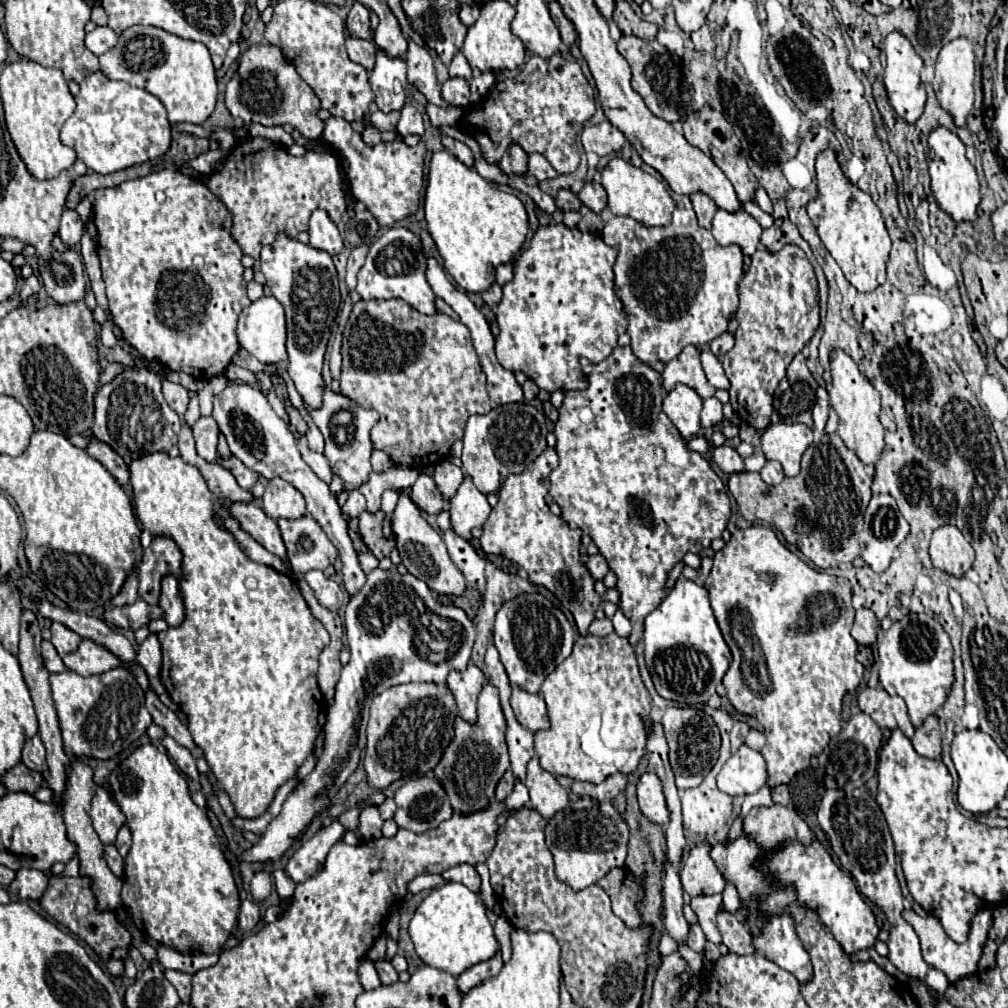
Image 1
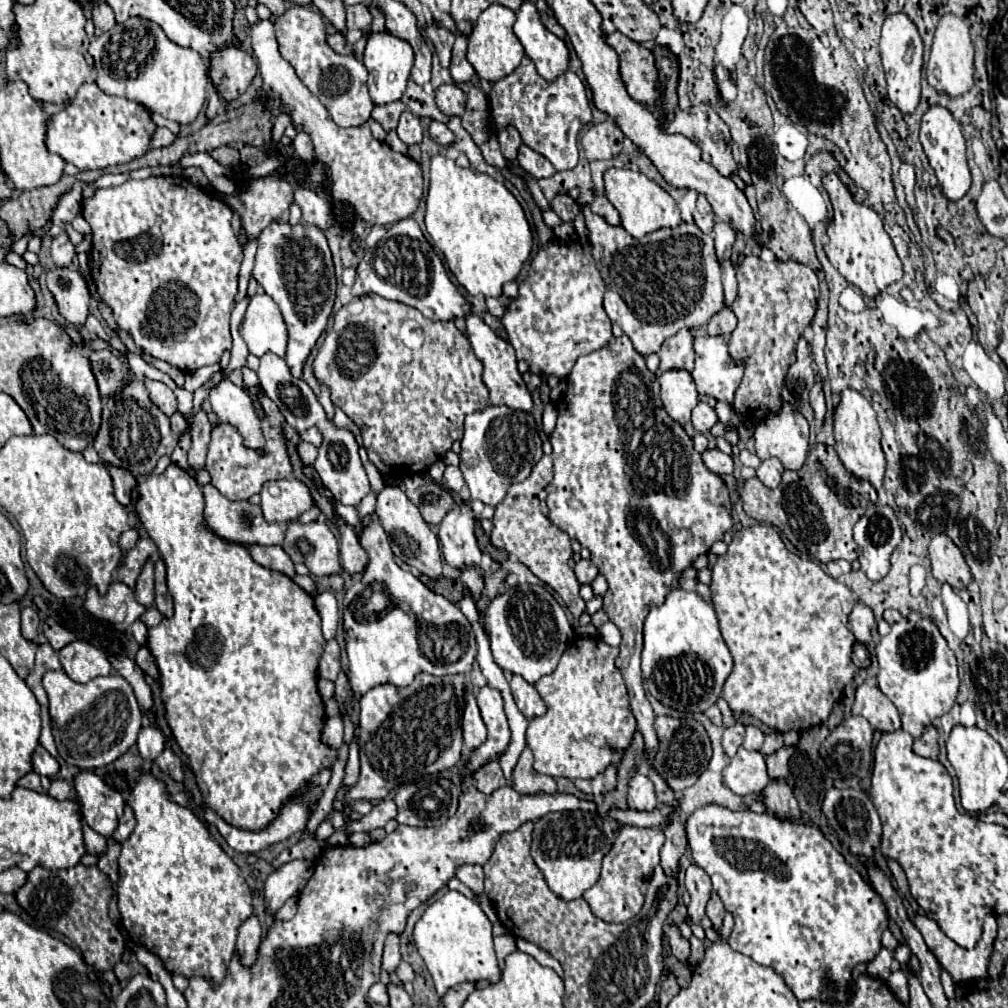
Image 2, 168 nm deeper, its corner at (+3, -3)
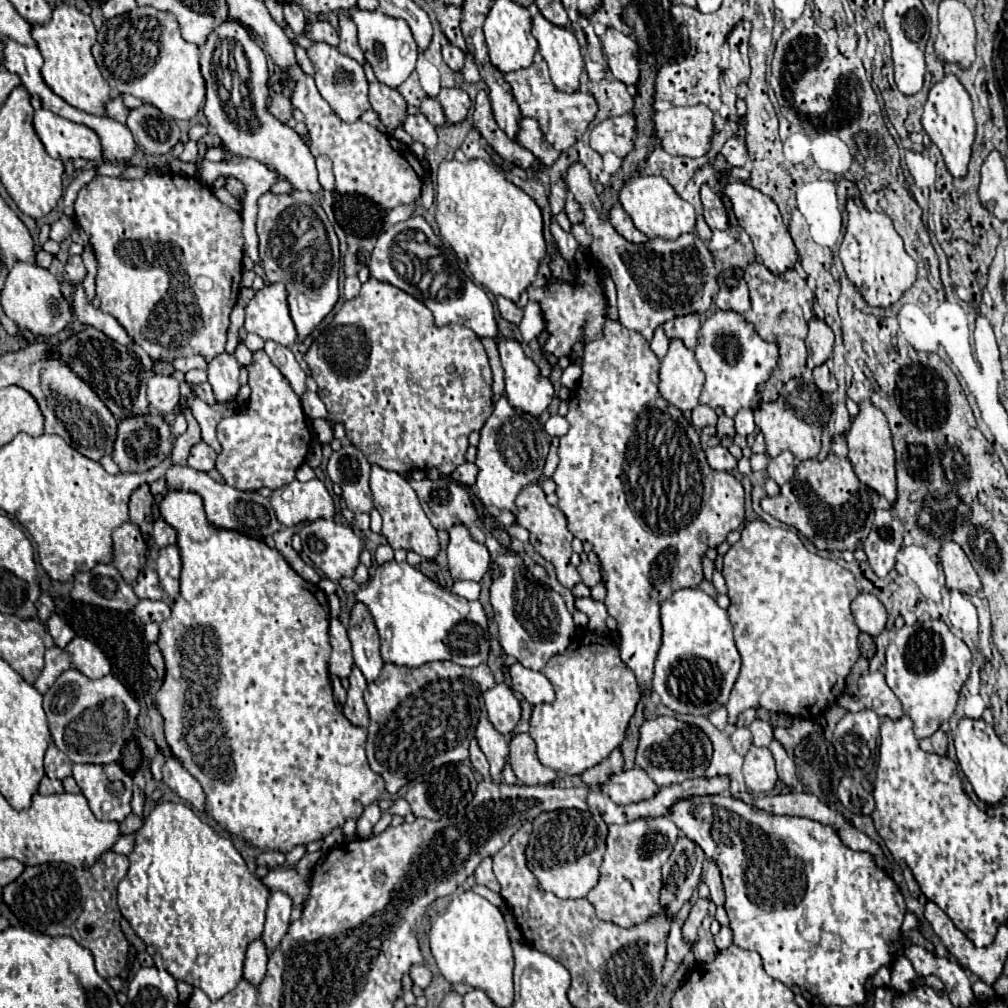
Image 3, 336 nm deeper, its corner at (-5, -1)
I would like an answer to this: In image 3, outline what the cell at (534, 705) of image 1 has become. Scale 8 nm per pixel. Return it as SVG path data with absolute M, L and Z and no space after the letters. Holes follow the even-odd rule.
M516 662L510 666L510 676L514 690L518 690L532 706L554 702L554 688L542 672L528 670Z

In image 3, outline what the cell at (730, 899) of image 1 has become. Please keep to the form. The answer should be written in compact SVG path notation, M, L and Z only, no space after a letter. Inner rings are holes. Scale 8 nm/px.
M722 926L720 932L714 936L714 942L716 946L722 950L722 948L728 948L732 944L732 928L730 926Z

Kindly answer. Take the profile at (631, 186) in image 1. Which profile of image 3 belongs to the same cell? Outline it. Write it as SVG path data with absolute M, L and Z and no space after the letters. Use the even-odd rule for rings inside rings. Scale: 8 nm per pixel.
M630 176L620 190L620 204L630 214L634 226L642 234L646 234L648 238L662 236L662 238L668 238L668 240L676 240L680 234L694 230L696 214L694 214L692 204L682 200L666 178L660 178L660 176Z

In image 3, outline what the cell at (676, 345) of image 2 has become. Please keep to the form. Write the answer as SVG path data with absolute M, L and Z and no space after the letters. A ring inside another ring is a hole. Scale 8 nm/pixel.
M694 314L692 316L682 316L682 318L666 322L662 328L664 328L668 338L680 338L684 342L684 346L694 350L696 334L700 330L700 318L694 316Z

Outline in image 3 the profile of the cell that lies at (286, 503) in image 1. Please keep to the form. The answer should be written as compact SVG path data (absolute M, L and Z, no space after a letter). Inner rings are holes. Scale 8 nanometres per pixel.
M314 478L308 482L290 482L270 496L278 522L294 526L300 522L314 522L318 518L334 518L336 504L326 486Z

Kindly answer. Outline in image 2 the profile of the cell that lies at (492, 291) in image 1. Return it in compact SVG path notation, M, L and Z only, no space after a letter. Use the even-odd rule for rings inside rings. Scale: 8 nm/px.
M500 296L500 298L486 298L486 304L488 304L488 312L496 318L502 318L506 308L508 308L508 298L506 296Z

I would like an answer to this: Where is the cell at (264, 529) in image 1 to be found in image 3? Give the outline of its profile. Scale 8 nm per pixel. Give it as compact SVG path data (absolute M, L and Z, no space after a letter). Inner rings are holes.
M170 466L166 470L166 482L168 482L168 488L198 492L204 500L204 510L206 510L210 524L214 524L218 528L236 530L236 532L242 532L242 534L252 536L252 538L266 538L266 536L272 536L274 532L280 530L280 522L276 520L276 514L270 506L270 500L256 494L256 492L240 492L232 486L226 486L226 484L212 480L206 472L192 470L188 466Z

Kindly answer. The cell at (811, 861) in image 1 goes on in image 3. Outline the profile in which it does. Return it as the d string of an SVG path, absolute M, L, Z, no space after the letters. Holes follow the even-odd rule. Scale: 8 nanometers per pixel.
M694 796L694 798L688 798L688 800L676 802L672 806L670 818L682 830L682 834L686 838L690 838L692 842L696 842L704 850L706 858L714 860L716 866L720 868L724 890L726 890L726 912L728 912L730 926L732 926L732 932L734 932L734 944L738 944L738 948L758 952L762 956L764 970L774 980L780 980L782 984L786 984L794 994L804 996L812 1006L830 1006L830 1004L856 1006L856 1004L864 1002L864 998L866 998L866 994L864 994L866 978L874 976L880 966L890 966L898 956L900 926L902 926L902 920L904 920L904 914L906 914L906 904L904 904L904 898L902 898L900 890L896 888L896 882L876 866L876 862L870 854L854 852L854 850L846 848L840 842L838 834L830 826L824 826L824 824L808 820L808 818L768 814L768 812L764 812L764 810L752 806L752 804L746 804L738 798L732 798L732 796ZM832 934L838 936L840 944L832 944Z

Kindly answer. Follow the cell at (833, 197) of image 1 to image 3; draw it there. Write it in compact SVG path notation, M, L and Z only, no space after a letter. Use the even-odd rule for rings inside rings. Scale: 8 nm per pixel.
M852 198L846 202L846 210L846 234L838 250L846 276L856 284L870 306L888 308L902 296L906 288L914 284L916 262L906 254L900 234L894 230L892 220L884 212L870 212L864 206L858 206Z

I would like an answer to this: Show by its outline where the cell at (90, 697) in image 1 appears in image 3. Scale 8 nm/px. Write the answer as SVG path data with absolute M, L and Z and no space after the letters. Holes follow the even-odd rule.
M76 668L58 676L52 688L44 694L44 712L58 750L72 762L82 764L112 764L120 760L124 744L132 738L140 714L140 704L130 696L124 684L114 676L90 680Z

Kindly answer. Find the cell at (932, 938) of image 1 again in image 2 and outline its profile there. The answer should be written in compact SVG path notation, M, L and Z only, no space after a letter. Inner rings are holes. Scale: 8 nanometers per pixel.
M916 916L916 918L914 918L914 924L916 924L916 928L920 930L920 934L924 936L928 948L932 948L932 952L934 952L934 956L938 958L938 962L942 964L942 968L946 968L946 970L952 974L954 982L980 980L980 978L986 978L986 976L988 976L988 960L990 960L992 944L994 944L996 930L998 930L994 916L986 916L986 920L984 920L984 934L982 934L980 942L976 944L976 948L972 948L972 950L966 950L966 948L958 946L956 942L952 942L952 940L940 930L940 926L938 926L934 920L930 920L928 916Z

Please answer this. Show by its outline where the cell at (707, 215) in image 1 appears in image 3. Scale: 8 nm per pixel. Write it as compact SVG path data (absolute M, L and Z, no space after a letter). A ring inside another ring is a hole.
M708 184L702 186L700 190L702 194L702 204L704 204L704 220L712 230L726 230L728 228L728 214L726 208L722 204L722 198L718 194L714 194Z

